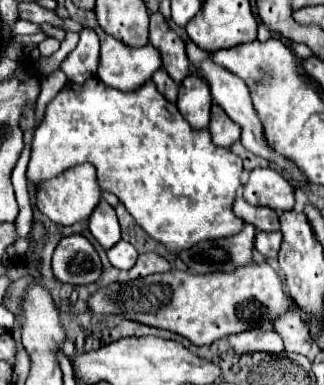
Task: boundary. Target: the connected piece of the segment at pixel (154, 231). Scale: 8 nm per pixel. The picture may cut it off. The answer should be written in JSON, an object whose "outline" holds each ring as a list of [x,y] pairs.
{"outline":[[[89,79],[81,87],[73,83],[67,85],[47,105],[45,119],[35,131],[31,161],[27,167],[27,181],[33,187],[43,185],[45,181],[75,165],[91,163],[97,169],[101,190],[115,193],[133,215],[137,225],[143,227],[151,239],[163,243],[165,249],[173,255],[191,249],[199,241],[231,237],[241,231],[243,221],[233,213],[235,193],[241,185],[241,159],[229,149],[215,147],[209,131],[193,131],[181,117],[179,109],[163,95],[159,95],[151,81],[133,93],[109,89],[99,79]]]}

